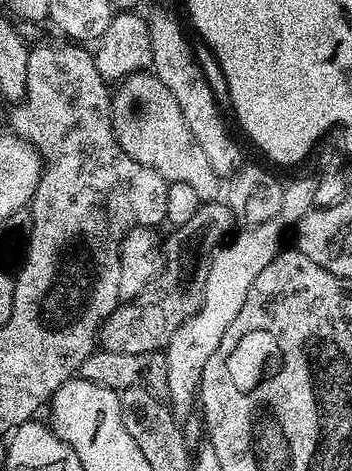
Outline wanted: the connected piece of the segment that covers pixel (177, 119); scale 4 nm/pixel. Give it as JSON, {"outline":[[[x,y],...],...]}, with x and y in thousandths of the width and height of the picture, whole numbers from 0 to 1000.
{"outline":[[[386,153],[361,159],[324,185],[315,200],[315,278],[327,285],[327,304],[372,335],[386,335],[401,348],[435,357],[480,391],[511,386],[537,391],[560,408],[568,425],[611,425],[625,418],[622,369],[605,365],[594,340],[582,340],[582,323],[560,306],[548,280],[537,280],[537,263],[526,263],[526,246],[514,246],[514,229],[503,229],[503,212],[491,212],[491,195],[457,178],[457,170],[429,153]]]}

